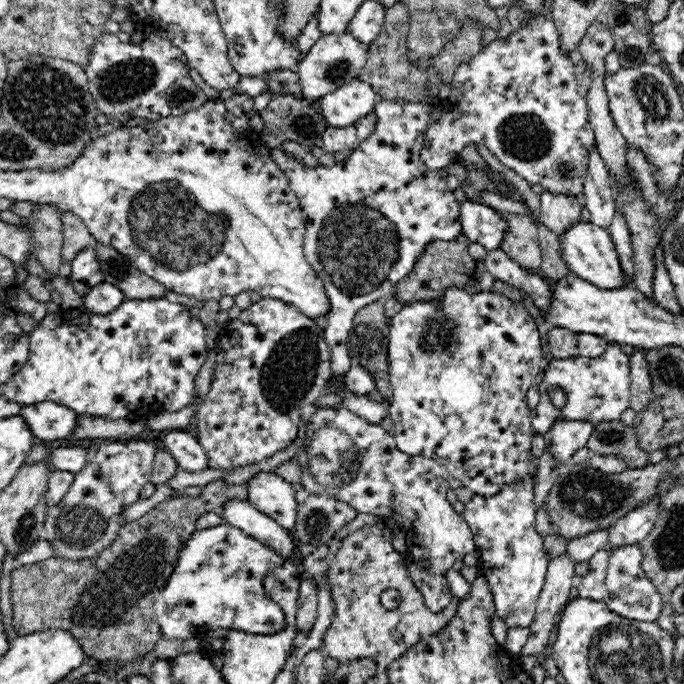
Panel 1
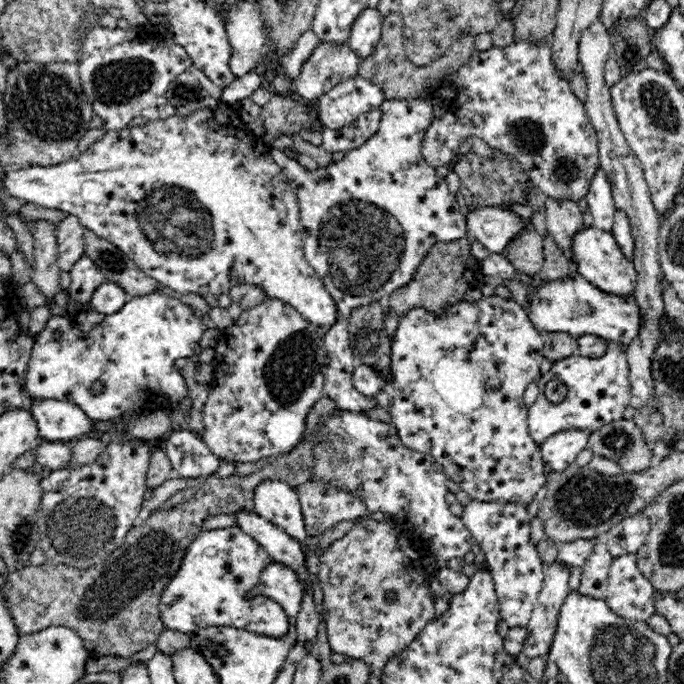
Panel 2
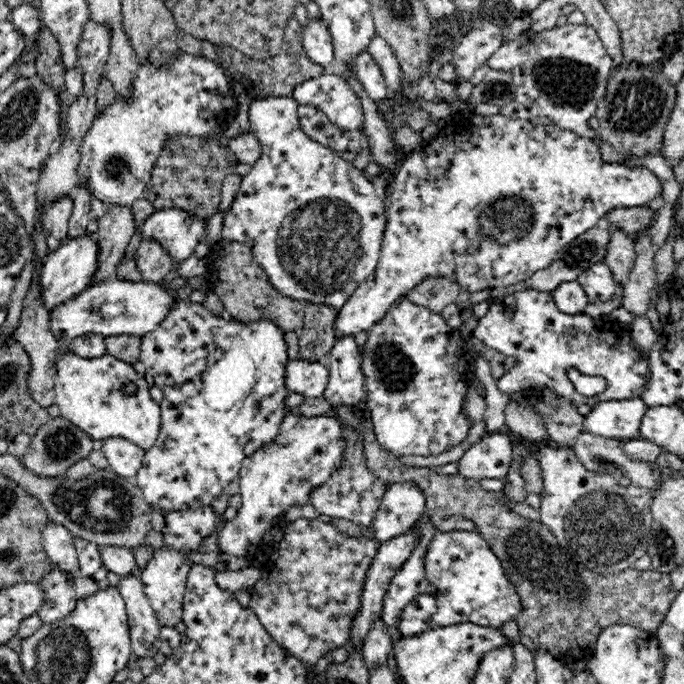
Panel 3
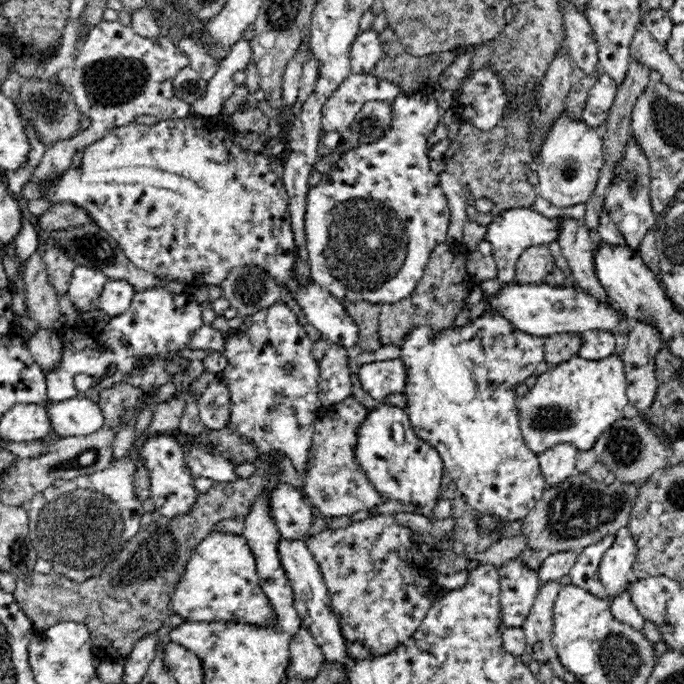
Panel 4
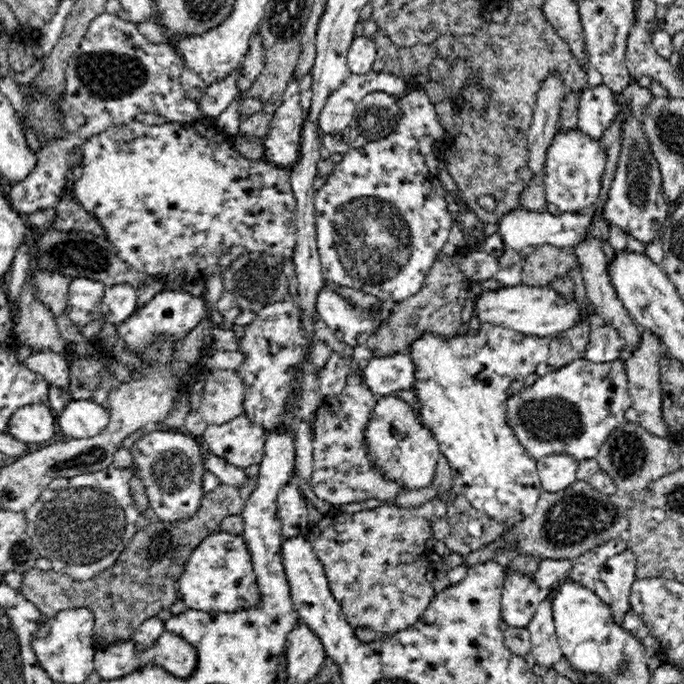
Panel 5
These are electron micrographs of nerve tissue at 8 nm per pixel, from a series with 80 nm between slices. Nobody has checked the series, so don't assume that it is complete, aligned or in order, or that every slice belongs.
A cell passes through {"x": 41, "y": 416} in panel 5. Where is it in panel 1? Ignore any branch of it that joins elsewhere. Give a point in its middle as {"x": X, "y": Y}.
{"x": 1, "y": 448}

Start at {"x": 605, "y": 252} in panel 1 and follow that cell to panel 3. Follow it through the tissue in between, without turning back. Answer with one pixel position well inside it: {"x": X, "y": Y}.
{"x": 70, "y": 270}

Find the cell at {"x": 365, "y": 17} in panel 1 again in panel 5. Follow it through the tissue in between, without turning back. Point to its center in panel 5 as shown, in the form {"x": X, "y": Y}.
{"x": 362, "y": 54}

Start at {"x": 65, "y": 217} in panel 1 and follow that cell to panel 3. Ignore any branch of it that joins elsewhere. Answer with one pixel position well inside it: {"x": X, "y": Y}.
{"x": 619, "y": 254}

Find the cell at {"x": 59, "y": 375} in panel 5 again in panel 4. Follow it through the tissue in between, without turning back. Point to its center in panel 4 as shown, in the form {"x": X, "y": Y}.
{"x": 44, "y": 345}

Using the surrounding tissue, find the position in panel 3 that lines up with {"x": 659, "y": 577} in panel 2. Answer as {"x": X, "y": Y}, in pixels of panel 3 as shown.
{"x": 24, "y": 577}

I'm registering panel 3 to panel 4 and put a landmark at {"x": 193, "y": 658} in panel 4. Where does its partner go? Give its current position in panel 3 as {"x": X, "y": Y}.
{"x": 490, "y": 658}

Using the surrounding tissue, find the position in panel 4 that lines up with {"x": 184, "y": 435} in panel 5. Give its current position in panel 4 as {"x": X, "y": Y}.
{"x": 182, "y": 435}

